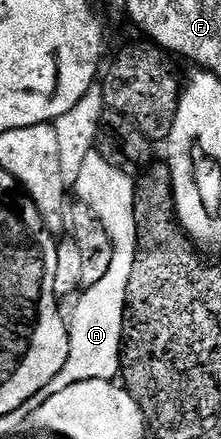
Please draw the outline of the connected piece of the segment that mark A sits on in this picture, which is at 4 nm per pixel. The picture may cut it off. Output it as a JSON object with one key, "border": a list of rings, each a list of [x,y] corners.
{"border":[[[93,149],[85,156],[80,175],[73,187],[73,193],[78,203],[85,204],[95,214],[103,226],[109,240],[111,240],[112,256],[108,270],[97,283],[88,285],[79,295],[77,306],[69,314],[67,327],[69,330],[68,360],[59,375],[43,387],[36,396],[16,412],[21,420],[47,402],[52,395],[59,394],[76,382],[85,381],[114,381],[119,375],[117,363],[117,342],[119,342],[119,322],[121,322],[121,304],[125,282],[130,277],[131,267],[134,265],[134,254],[137,253],[137,224],[133,220],[134,177],[127,172],[113,167],[97,149]]]}

